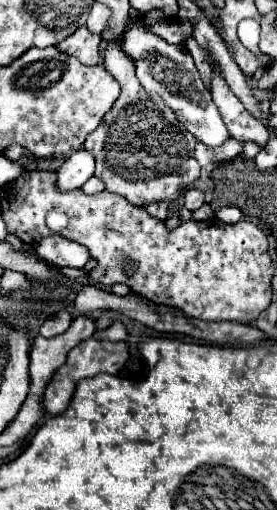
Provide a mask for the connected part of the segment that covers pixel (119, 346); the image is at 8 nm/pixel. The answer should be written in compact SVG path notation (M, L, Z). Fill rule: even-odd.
M87 338L85 342L79 342L67 356L67 362L55 372L53 380L47 384L47 392L43 396L43 404L47 408L47 414L51 416L57 416L57 414L63 414L71 402L71 396L75 394L75 388L77 388L77 382L83 380L83 378L93 378L101 372L105 374L119 374L119 370L123 368L123 364L127 362L129 358L129 346L123 344L123 342L113 342L113 340L107 340L107 338Z

